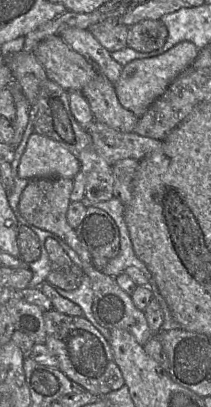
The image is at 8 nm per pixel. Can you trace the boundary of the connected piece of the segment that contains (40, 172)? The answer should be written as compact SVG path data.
M34 132L28 139L18 168L20 178L74 179L80 171L78 159L59 142Z

